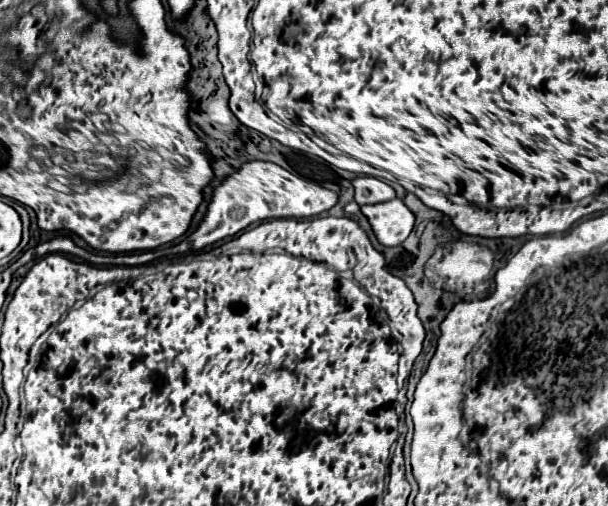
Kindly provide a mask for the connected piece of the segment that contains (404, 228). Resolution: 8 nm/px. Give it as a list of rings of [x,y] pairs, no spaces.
[[[391,199],[387,203],[373,203],[361,207],[363,215],[371,223],[381,245],[395,247],[407,239],[413,229],[415,217],[401,199]]]

